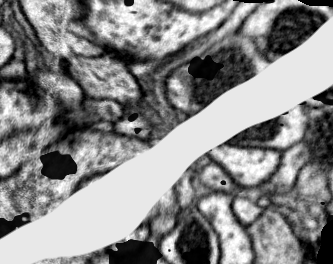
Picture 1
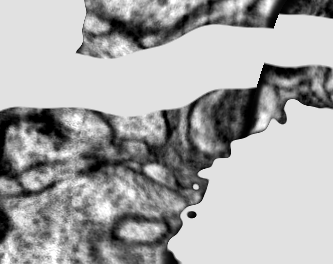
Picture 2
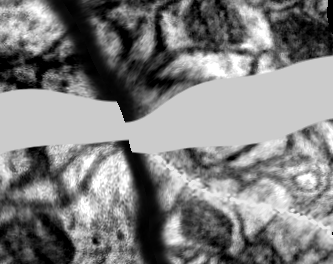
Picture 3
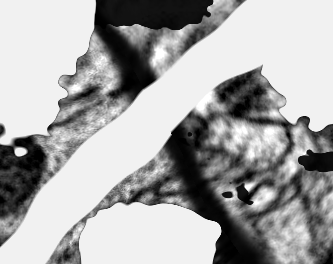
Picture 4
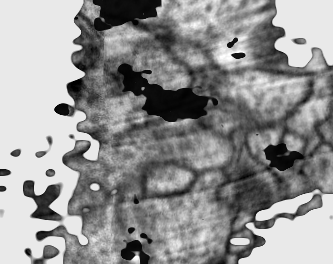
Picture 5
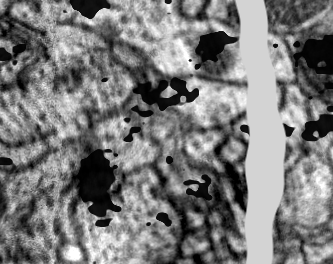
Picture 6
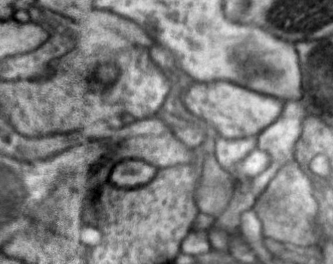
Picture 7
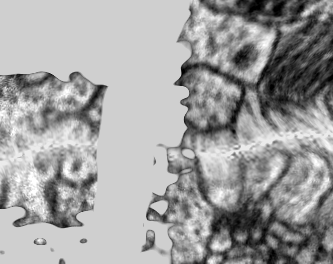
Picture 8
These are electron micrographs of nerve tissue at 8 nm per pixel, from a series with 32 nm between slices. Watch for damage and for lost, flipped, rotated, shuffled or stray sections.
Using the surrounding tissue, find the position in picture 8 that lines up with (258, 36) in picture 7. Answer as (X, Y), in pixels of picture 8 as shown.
(236, 19)

